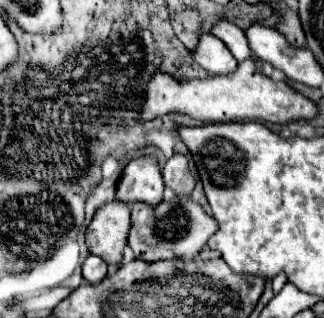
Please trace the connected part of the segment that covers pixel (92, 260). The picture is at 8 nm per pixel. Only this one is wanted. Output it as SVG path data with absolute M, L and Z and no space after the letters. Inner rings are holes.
M90 254L90 256L84 260L84 264L82 264L82 276L84 276L84 280L90 282L90 284L98 284L100 280L104 280L106 270L108 270L108 266L104 264L104 260L98 258L98 256L94 256L94 254Z

